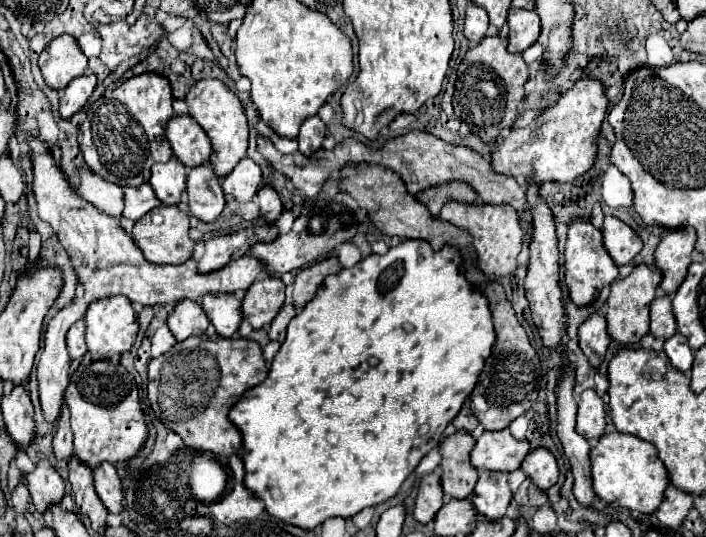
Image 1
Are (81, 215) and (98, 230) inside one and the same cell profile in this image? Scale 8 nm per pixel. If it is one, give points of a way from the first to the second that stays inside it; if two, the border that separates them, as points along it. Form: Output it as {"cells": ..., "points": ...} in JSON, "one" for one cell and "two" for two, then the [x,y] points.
{"cells":"one","points":[[99,224]]}

